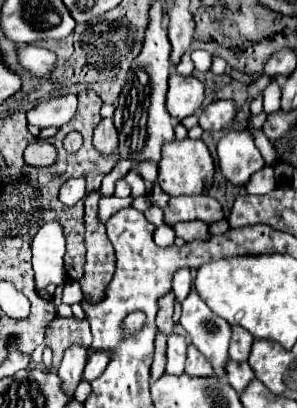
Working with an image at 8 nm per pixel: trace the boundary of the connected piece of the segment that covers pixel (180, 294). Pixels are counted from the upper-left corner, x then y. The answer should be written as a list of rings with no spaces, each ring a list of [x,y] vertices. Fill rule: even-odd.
[[[179,269],[179,271],[175,271],[175,275],[173,275],[173,293],[175,293],[175,297],[179,299],[179,301],[183,301],[185,297],[187,297],[187,293],[191,291],[191,273],[189,273],[189,269]]]

